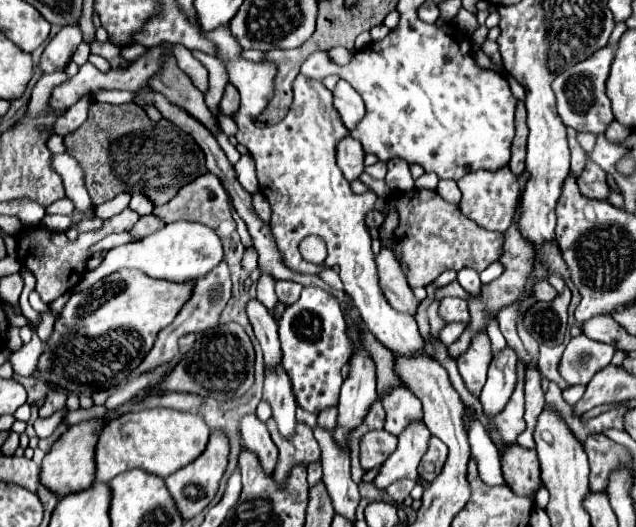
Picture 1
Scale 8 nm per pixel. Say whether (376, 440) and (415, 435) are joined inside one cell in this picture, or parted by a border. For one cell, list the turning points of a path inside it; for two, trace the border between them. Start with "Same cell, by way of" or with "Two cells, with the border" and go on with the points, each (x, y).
Two cells, with the border (382, 465), (389, 458), (389, 455), (391, 455), (391, 453), (395, 451), (396, 446), (398, 445), (398, 436)

